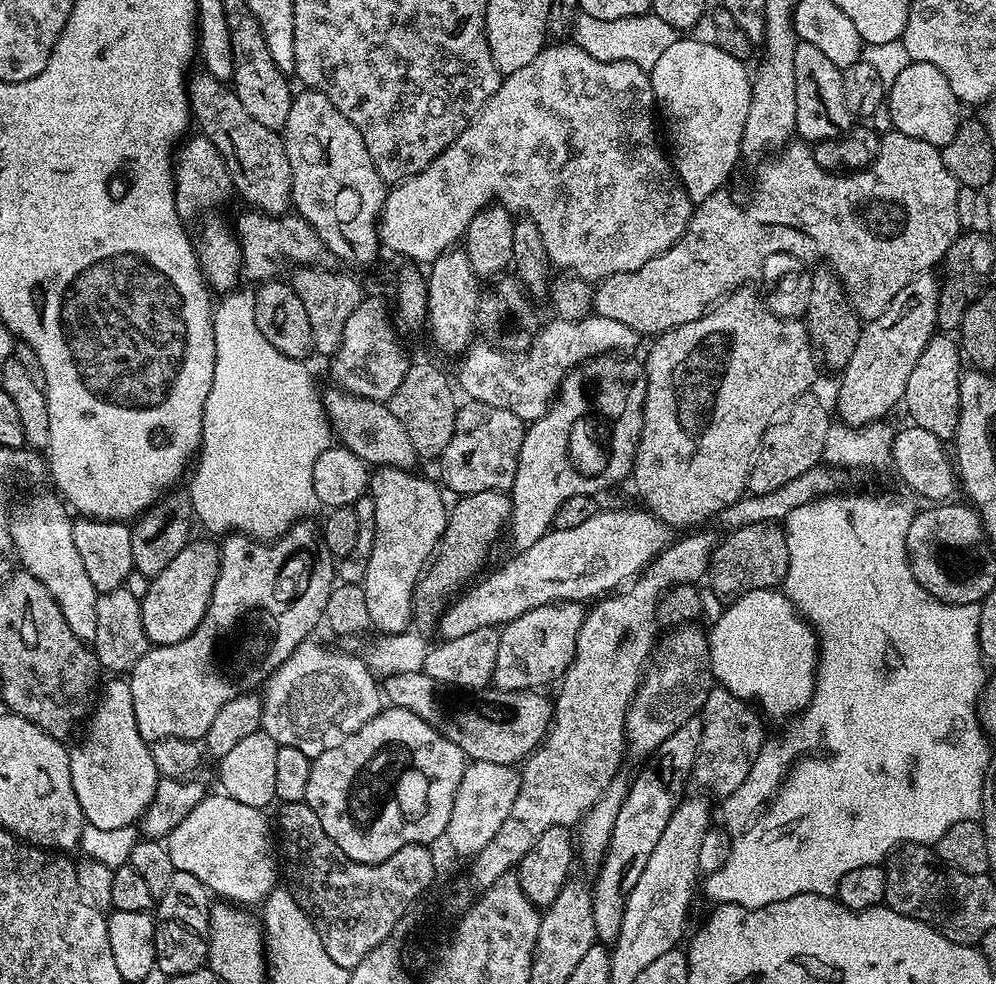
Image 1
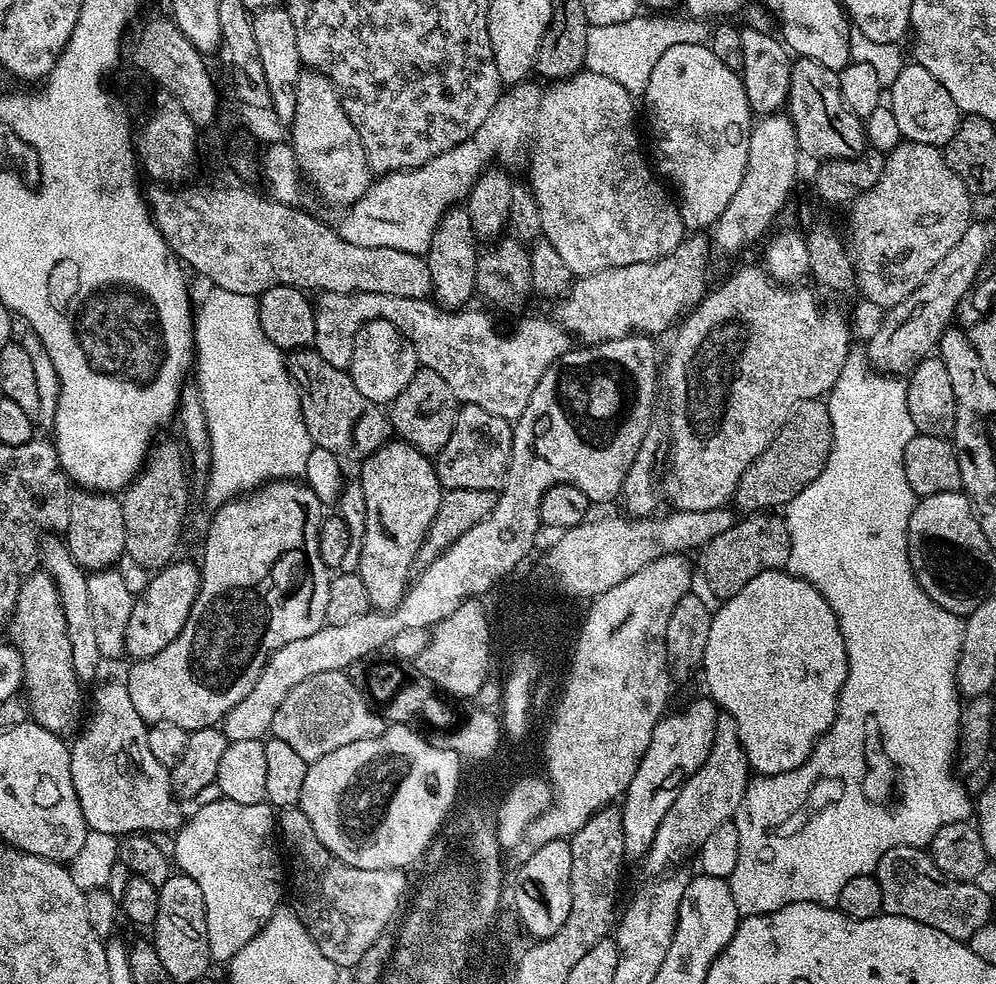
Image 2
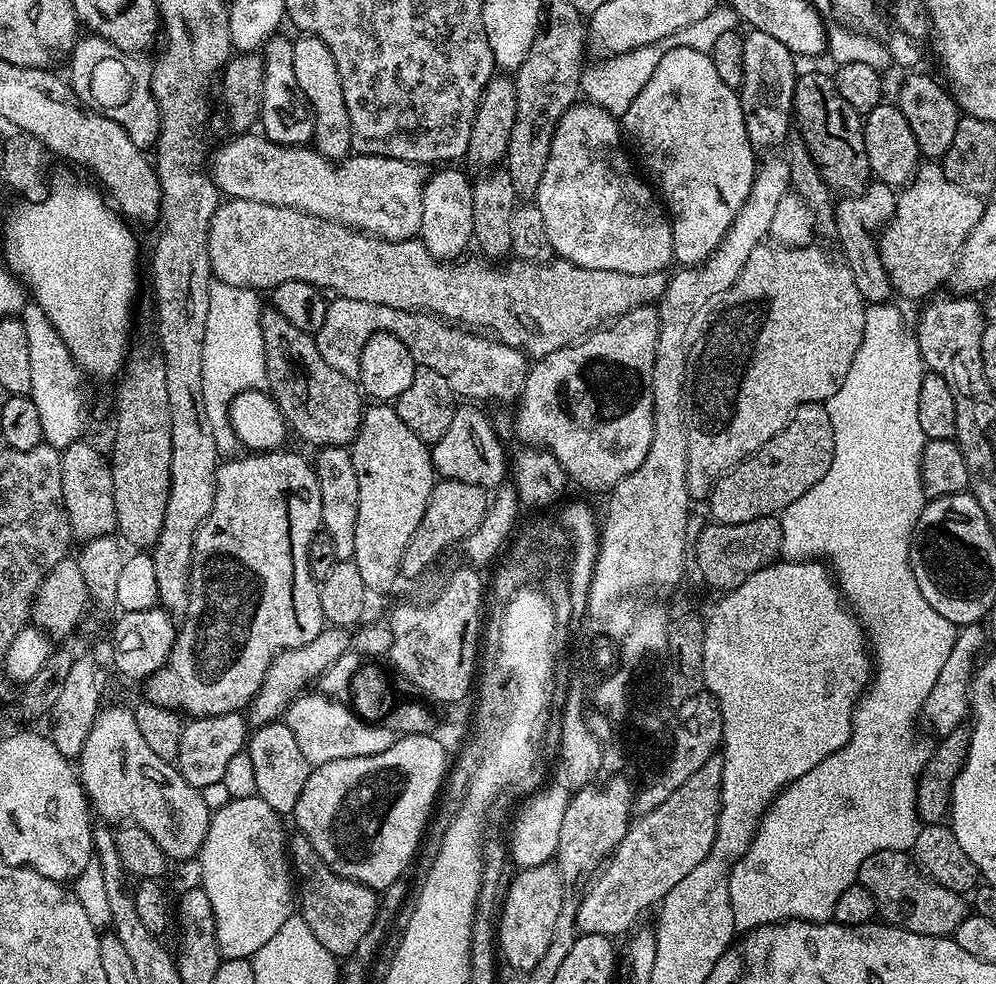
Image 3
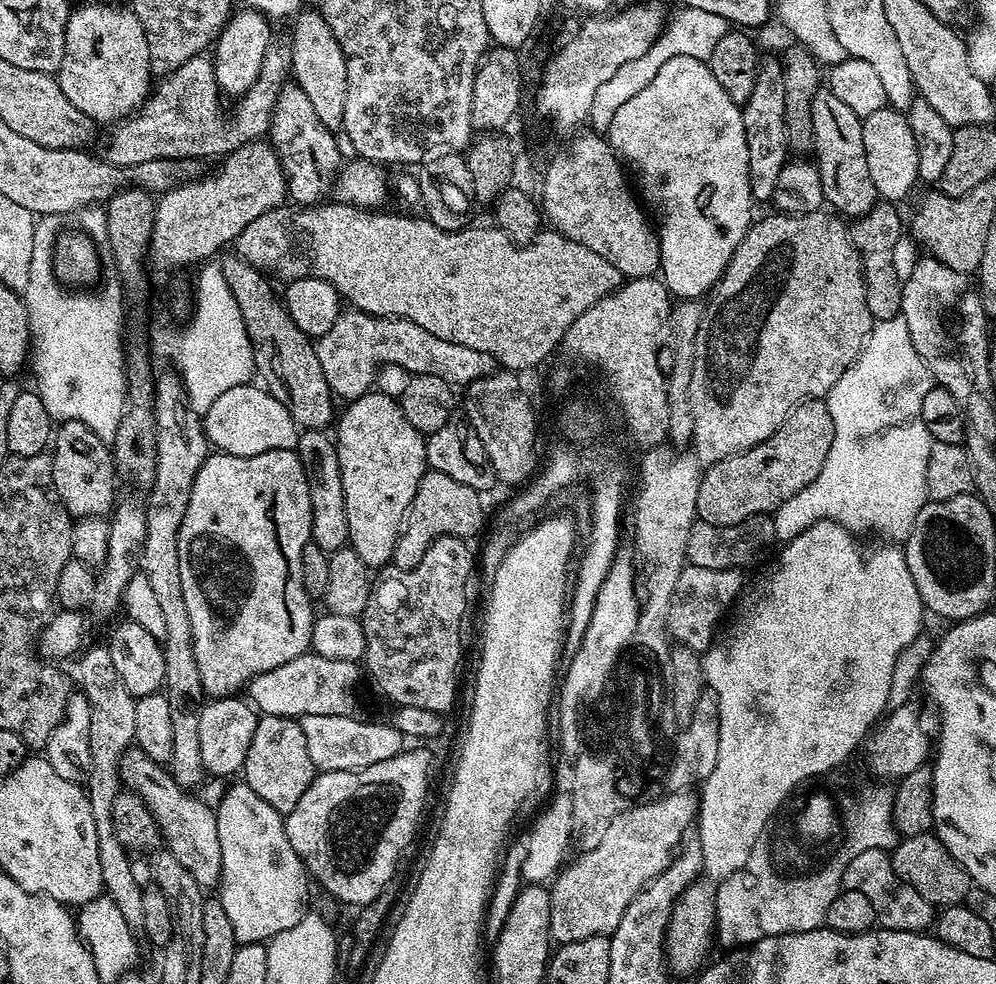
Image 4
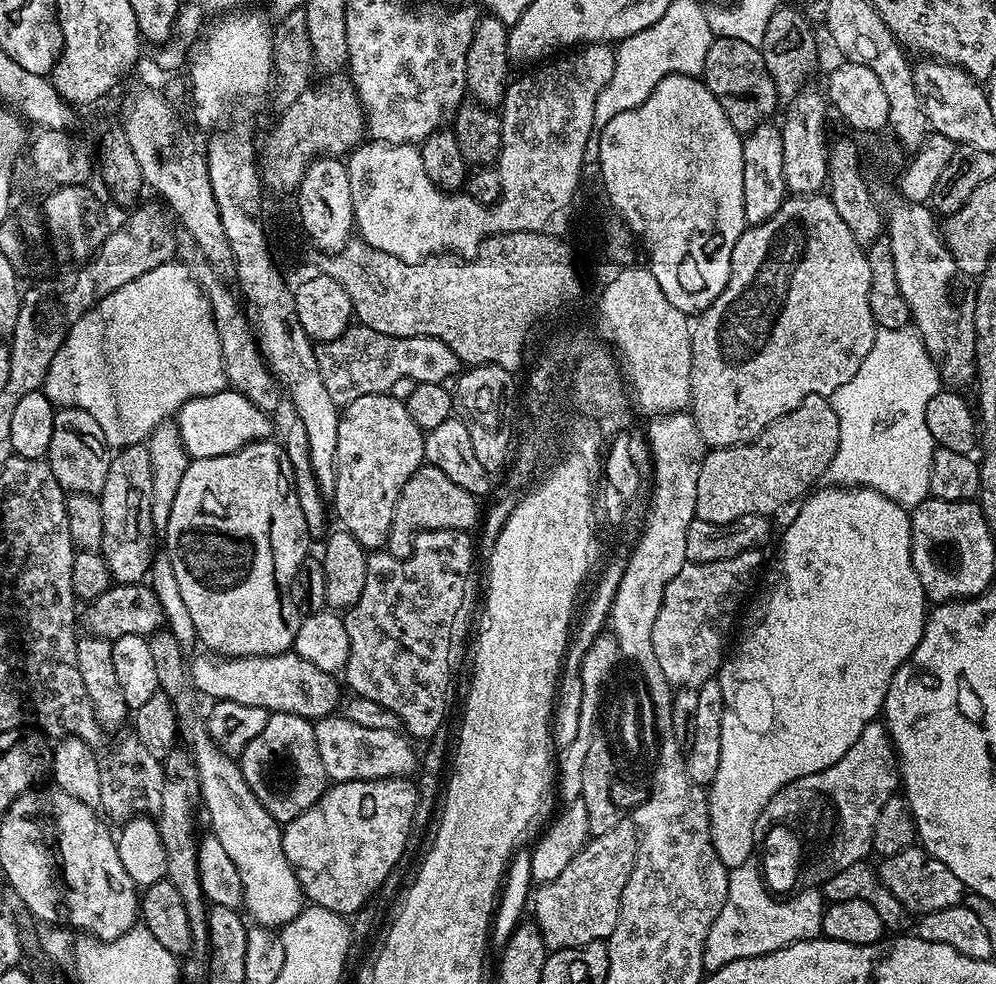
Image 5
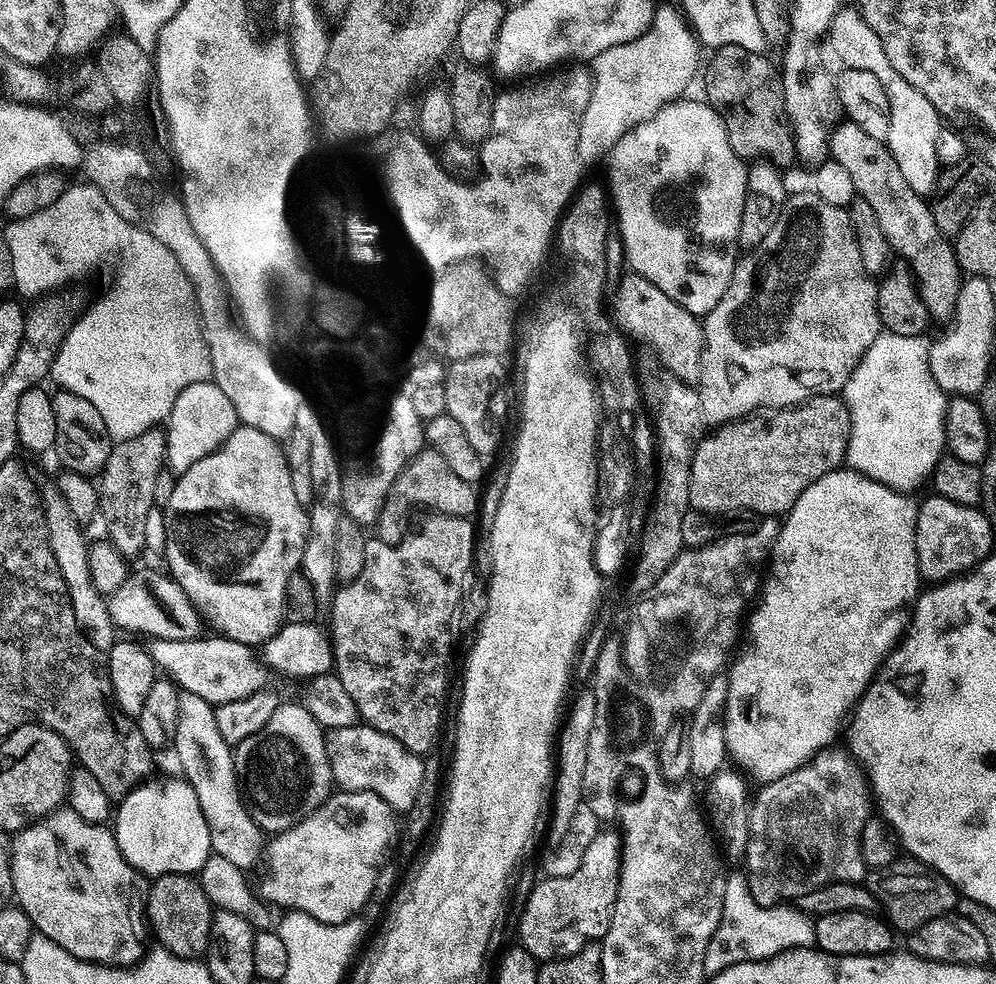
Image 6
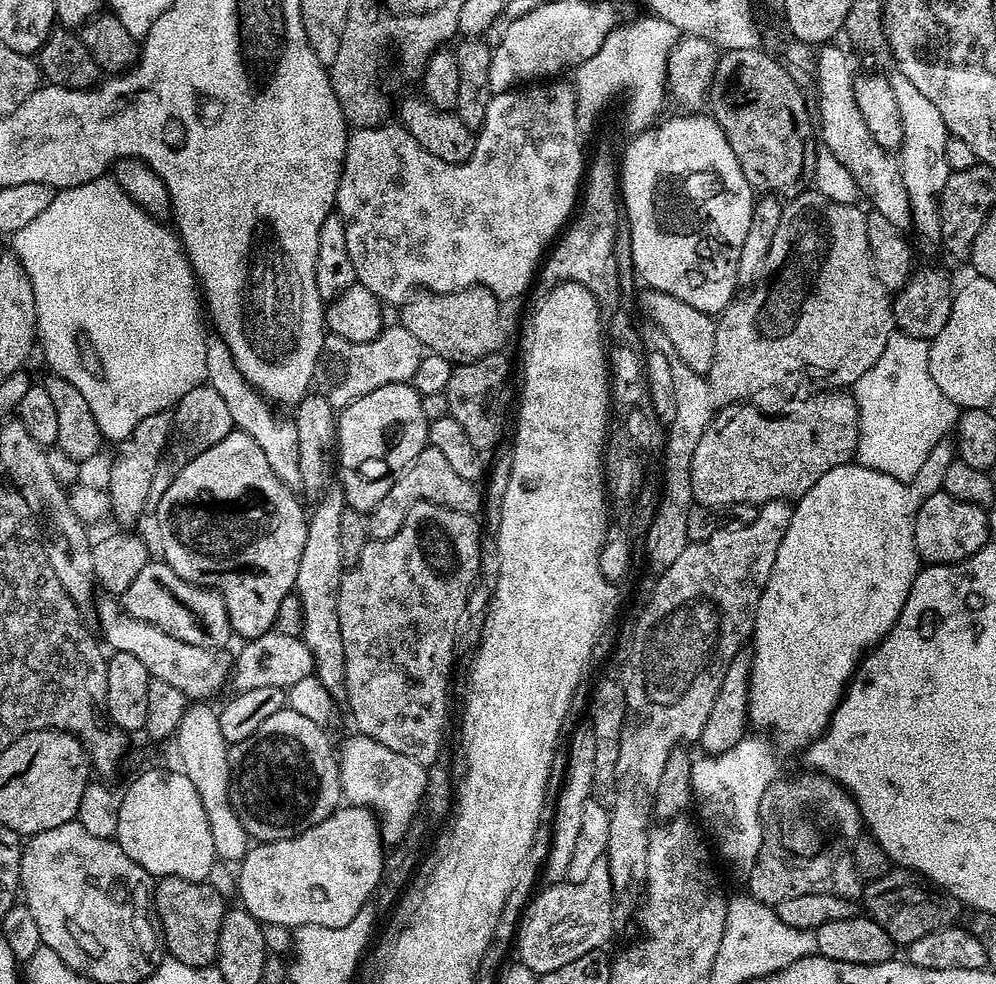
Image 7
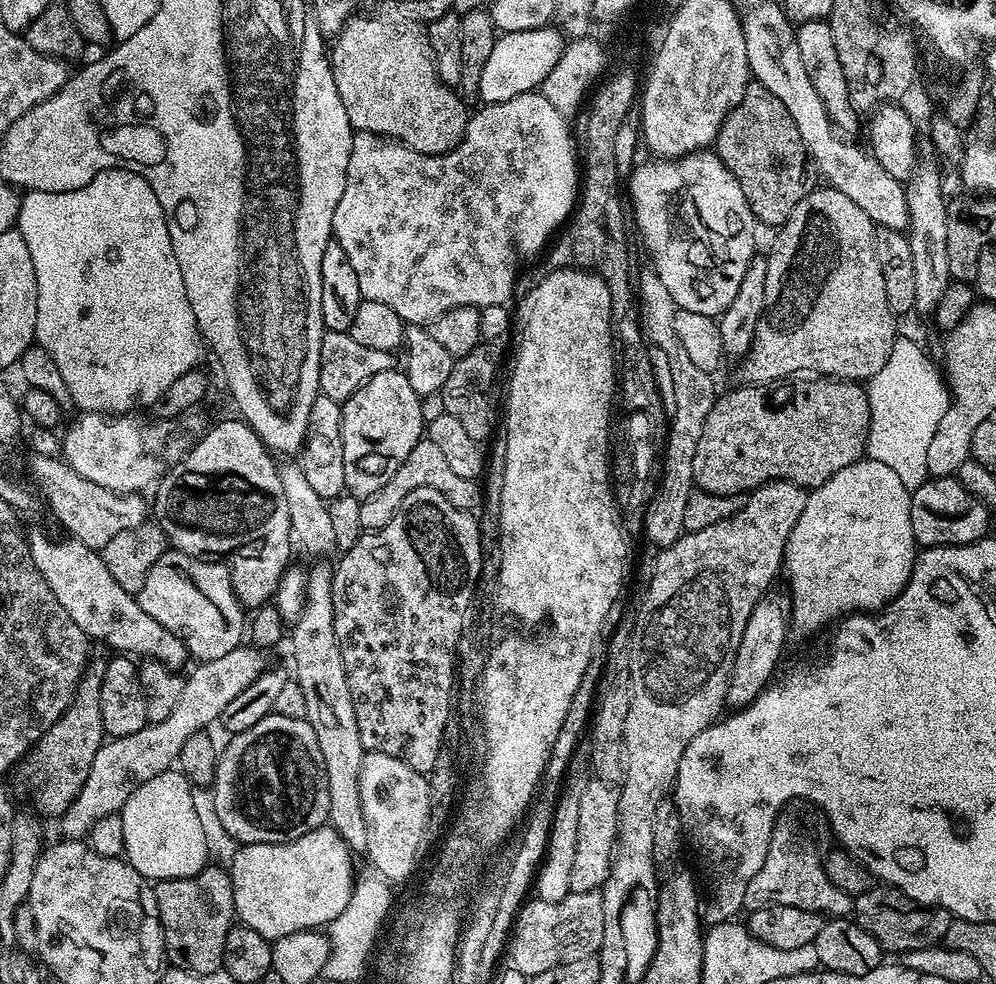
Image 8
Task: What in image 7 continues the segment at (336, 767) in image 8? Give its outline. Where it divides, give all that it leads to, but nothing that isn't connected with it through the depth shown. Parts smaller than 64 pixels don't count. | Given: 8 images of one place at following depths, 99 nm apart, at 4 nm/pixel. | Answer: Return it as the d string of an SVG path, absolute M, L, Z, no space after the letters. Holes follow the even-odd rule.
M325 483L324 491L313 504L316 505L307 513L306 546L302 546L302 562L298 562L294 592L302 604L302 639L313 655L314 674L333 697L340 698L344 696L344 651L342 630L338 630L338 586L346 571L338 535L346 507L340 483Z

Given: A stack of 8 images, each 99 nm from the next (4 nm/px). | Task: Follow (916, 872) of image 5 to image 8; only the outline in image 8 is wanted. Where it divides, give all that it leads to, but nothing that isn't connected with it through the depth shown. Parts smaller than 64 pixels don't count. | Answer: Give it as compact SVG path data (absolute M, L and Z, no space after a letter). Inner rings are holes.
M873 886L866 894L855 897L854 919L866 934L870 934L880 943L885 953L903 954L910 950L935 948L943 941L946 930L950 930L950 922L954 919L944 908L933 908L916 904L897 888Z

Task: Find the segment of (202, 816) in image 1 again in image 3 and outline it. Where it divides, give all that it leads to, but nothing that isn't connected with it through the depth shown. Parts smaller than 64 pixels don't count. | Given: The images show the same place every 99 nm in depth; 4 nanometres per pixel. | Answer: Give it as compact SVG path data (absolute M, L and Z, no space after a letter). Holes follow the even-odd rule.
M252 795L242 799L229 799L219 811L218 809L211 815L210 826L203 846L198 855L200 862L200 886L210 900L211 909L214 910L215 918L215 940L218 942L219 952L224 960L230 959L251 959L252 955L262 948L282 928L282 923L289 920L296 910L296 888L292 875L292 864L287 853L287 835L284 836L283 820L281 815L272 807L262 801L260 796Z

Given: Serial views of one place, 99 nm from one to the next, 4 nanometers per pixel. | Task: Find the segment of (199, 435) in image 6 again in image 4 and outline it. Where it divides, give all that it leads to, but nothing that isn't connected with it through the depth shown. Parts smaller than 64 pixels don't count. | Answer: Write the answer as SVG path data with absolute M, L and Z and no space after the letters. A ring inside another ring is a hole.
M249 382L231 387L203 415L209 443L218 446L221 453L236 457L254 457L266 450L295 449L300 432L285 404L269 394L266 388L254 385Z

